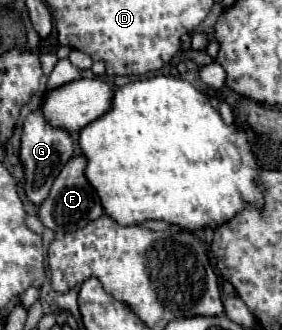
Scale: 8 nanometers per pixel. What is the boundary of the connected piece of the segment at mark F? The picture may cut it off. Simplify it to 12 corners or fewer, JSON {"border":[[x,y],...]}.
{"border":[[85,158],[55,178],[39,220],[57,236],[103,214]]}

